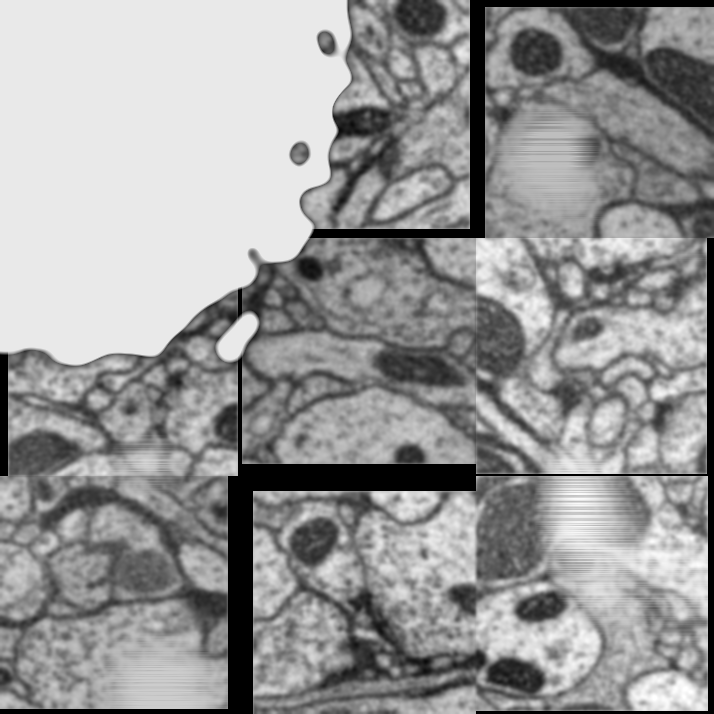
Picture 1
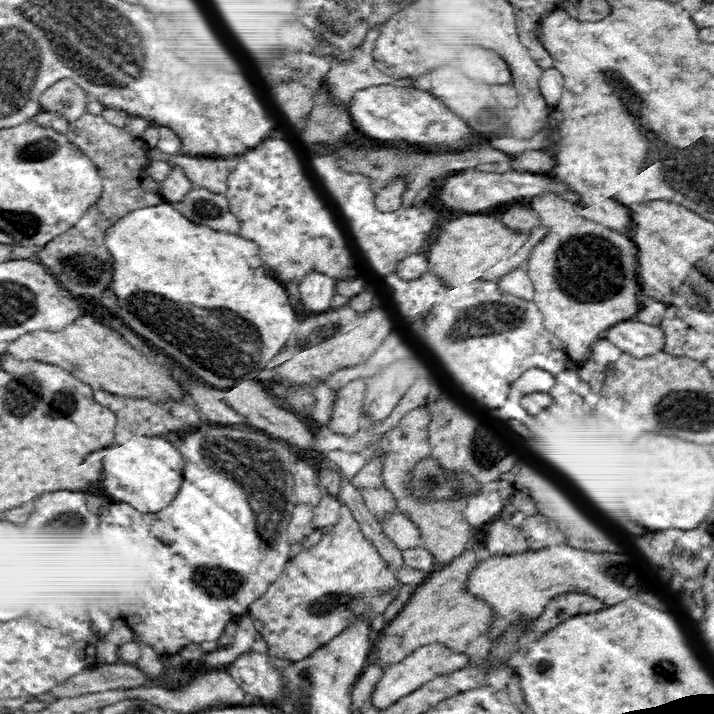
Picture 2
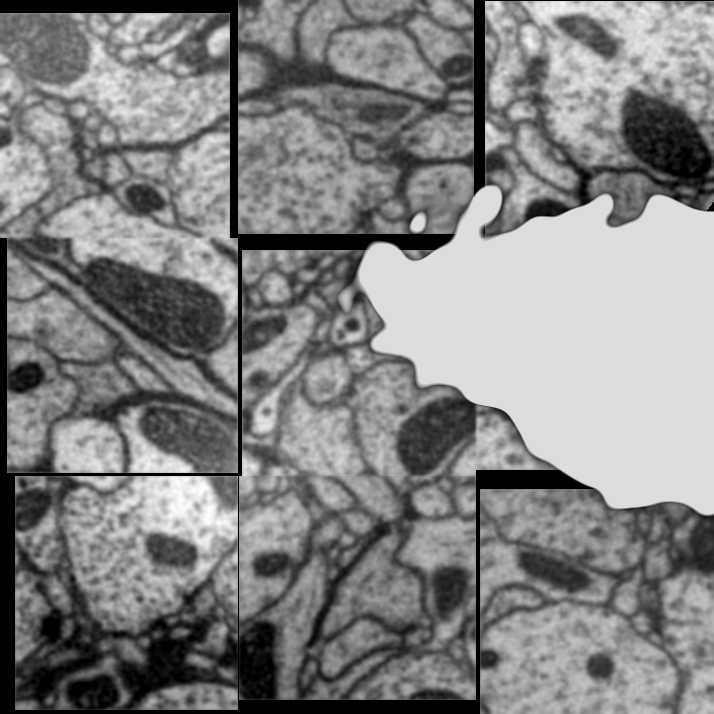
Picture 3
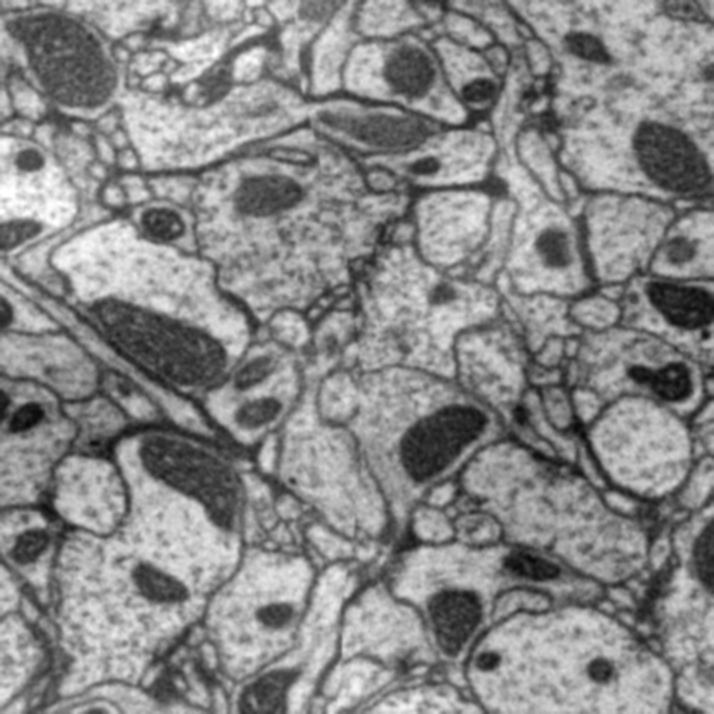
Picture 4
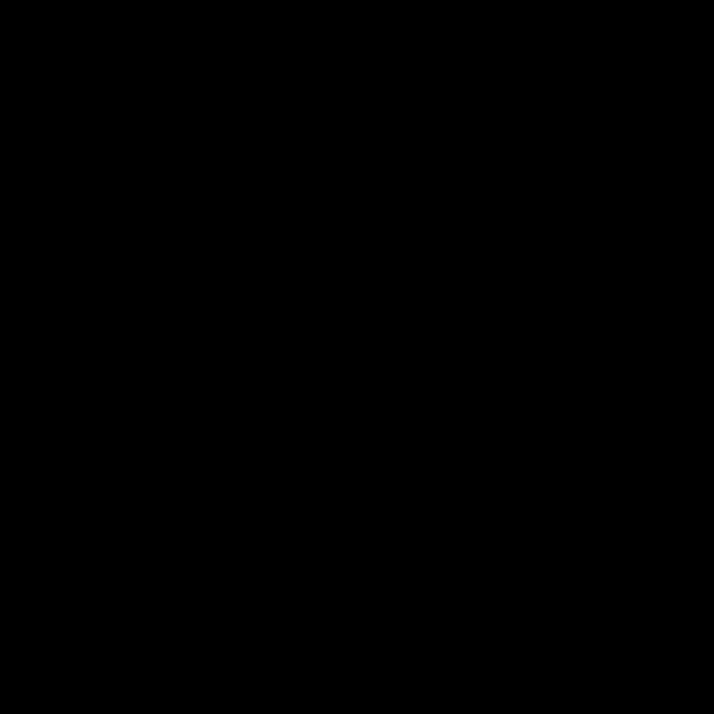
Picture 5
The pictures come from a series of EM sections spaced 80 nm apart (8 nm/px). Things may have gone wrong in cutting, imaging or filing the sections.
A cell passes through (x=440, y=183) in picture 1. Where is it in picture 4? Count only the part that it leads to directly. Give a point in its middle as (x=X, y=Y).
(x=358, y=681)

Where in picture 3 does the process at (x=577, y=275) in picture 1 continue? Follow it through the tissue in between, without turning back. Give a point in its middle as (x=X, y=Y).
(x=275, y=288)

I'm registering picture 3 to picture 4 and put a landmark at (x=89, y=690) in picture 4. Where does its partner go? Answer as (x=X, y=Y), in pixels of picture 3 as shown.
(x=96, y=649)

